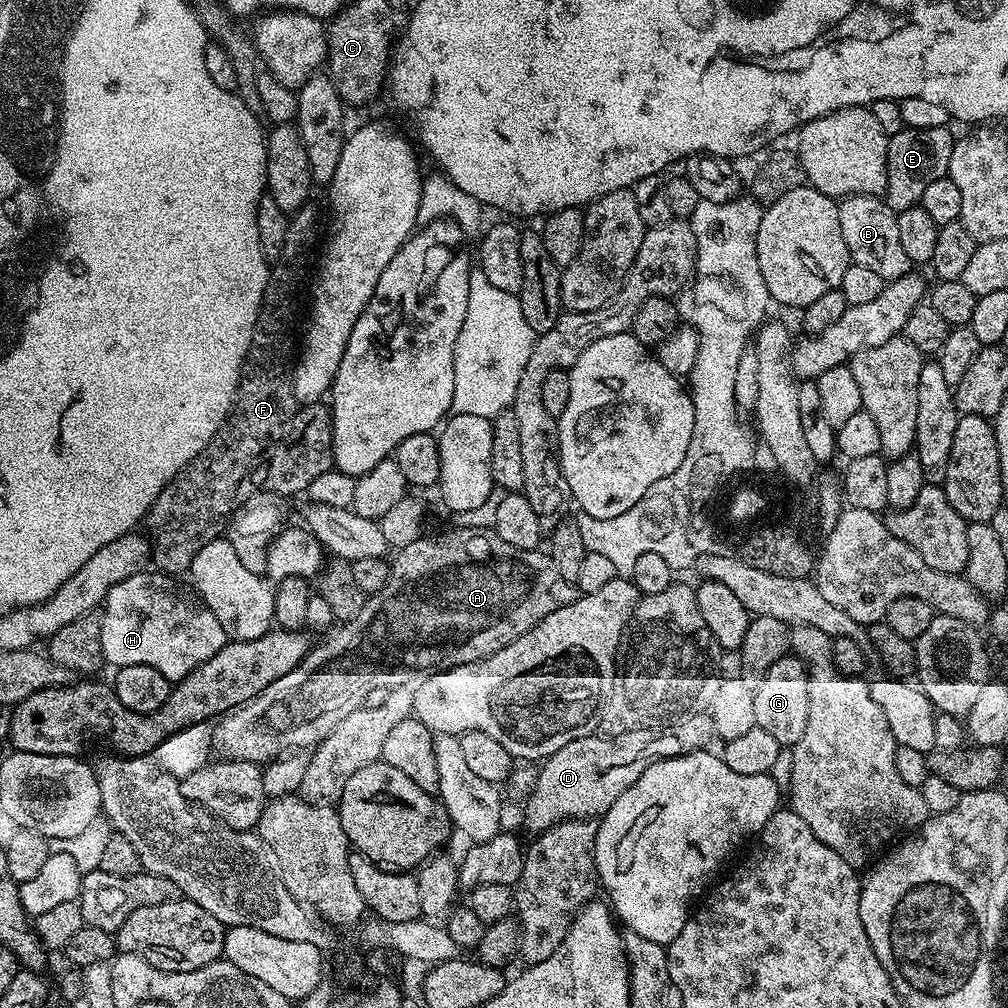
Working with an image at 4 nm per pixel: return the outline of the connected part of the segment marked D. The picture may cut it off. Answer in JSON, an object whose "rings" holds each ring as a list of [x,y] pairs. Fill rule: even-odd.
{"rings":[[[711,711],[684,716],[674,726],[630,730],[610,737],[593,734],[574,738],[574,742],[566,742],[562,750],[554,750],[554,754],[539,765],[540,773],[528,796],[524,816],[535,830],[552,828],[562,820],[599,818],[618,802],[622,793],[638,782],[638,778],[642,778],[646,766],[666,758],[703,752],[711,745],[708,743],[716,739]]]}

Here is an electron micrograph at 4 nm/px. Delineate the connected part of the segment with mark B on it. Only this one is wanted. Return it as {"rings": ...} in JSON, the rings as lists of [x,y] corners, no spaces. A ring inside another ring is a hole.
{"rings":[[[846,196],[839,201],[838,222],[842,225],[842,238],[846,238],[846,250],[851,263],[858,266],[870,266],[886,282],[902,278],[910,271],[910,261],[906,258],[906,250],[902,250],[902,242],[898,235],[897,213],[880,196]]]}

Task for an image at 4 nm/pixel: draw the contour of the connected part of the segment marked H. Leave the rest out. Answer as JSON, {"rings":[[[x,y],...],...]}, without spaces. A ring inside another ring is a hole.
{"rings":[[[145,570],[126,578],[126,582],[118,582],[118,586],[110,589],[103,602],[100,616],[105,665],[113,669],[126,666],[154,666],[158,674],[162,674],[169,682],[175,682],[186,678],[186,674],[202,666],[206,658],[214,658],[214,654],[218,654],[218,650],[222,650],[222,646],[229,643],[228,635],[222,630],[218,618],[214,618],[214,614],[210,614],[208,607],[201,604],[199,599],[191,595],[183,596],[176,589],[176,583],[177,581],[167,574]]]}

